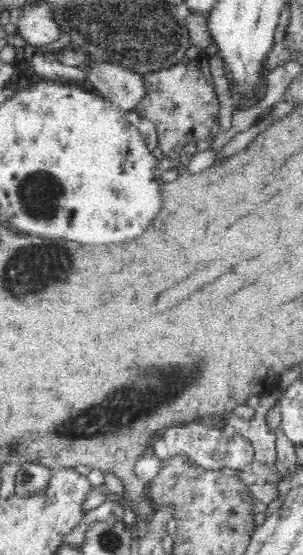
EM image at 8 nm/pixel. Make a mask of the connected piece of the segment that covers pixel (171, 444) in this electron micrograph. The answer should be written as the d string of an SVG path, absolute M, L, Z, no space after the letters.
M197 421L165 430L163 438L155 442L153 450L154 455L163 462L181 455L192 459L195 464L209 471L219 471L224 467L233 470L247 470L254 460L254 448L249 439L236 435L229 429L221 430L216 426L203 426Z

